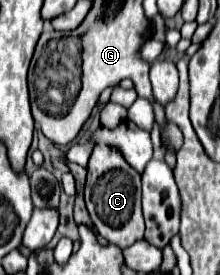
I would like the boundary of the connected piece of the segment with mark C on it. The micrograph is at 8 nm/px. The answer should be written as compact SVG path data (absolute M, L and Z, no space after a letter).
M96 145L90 163L84 189L86 209L96 231L110 243L126 249L144 237L144 219L140 209L140 175L124 161L116 149Z

